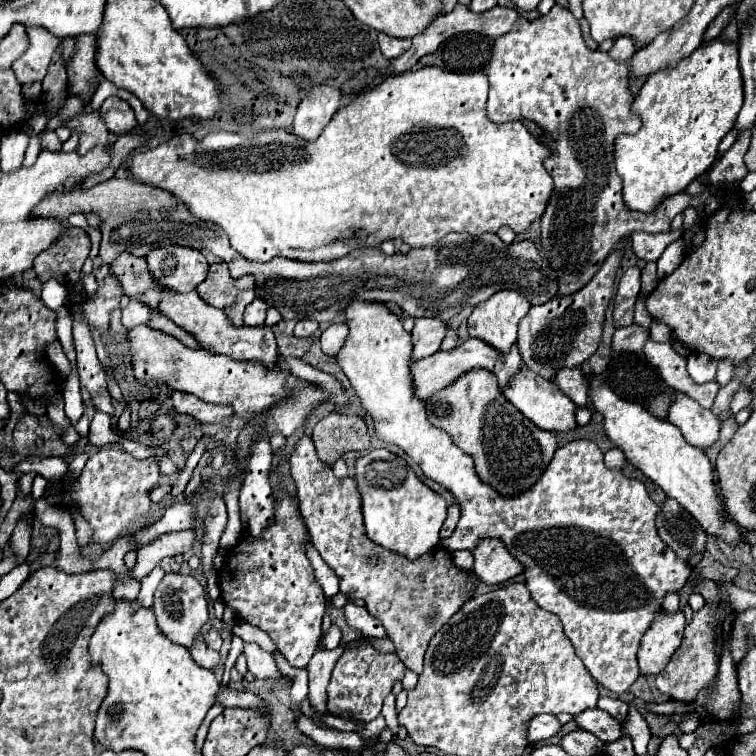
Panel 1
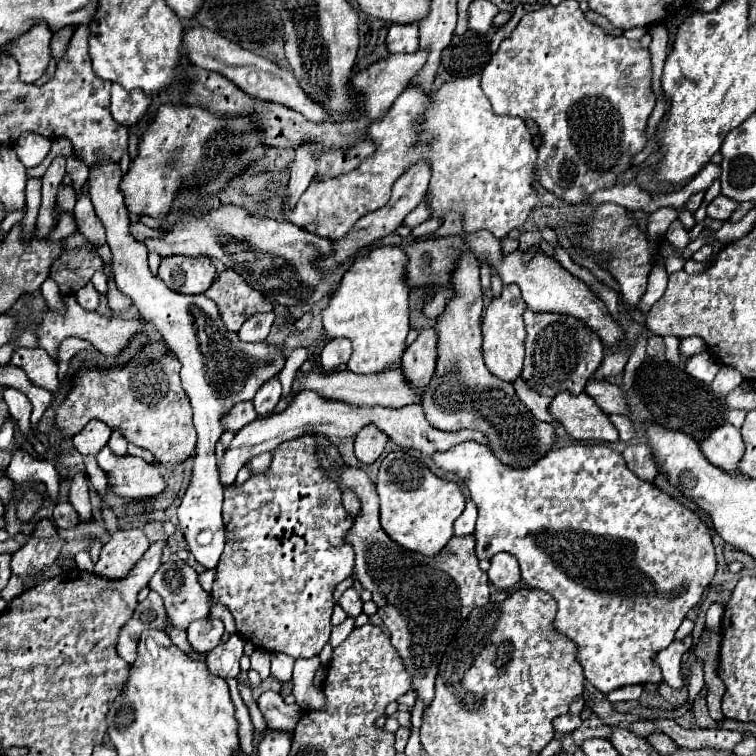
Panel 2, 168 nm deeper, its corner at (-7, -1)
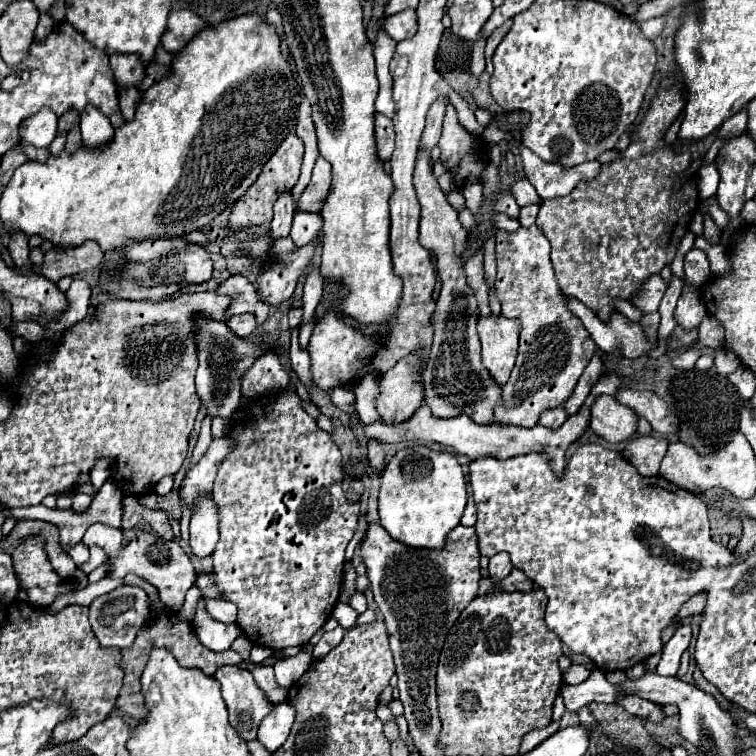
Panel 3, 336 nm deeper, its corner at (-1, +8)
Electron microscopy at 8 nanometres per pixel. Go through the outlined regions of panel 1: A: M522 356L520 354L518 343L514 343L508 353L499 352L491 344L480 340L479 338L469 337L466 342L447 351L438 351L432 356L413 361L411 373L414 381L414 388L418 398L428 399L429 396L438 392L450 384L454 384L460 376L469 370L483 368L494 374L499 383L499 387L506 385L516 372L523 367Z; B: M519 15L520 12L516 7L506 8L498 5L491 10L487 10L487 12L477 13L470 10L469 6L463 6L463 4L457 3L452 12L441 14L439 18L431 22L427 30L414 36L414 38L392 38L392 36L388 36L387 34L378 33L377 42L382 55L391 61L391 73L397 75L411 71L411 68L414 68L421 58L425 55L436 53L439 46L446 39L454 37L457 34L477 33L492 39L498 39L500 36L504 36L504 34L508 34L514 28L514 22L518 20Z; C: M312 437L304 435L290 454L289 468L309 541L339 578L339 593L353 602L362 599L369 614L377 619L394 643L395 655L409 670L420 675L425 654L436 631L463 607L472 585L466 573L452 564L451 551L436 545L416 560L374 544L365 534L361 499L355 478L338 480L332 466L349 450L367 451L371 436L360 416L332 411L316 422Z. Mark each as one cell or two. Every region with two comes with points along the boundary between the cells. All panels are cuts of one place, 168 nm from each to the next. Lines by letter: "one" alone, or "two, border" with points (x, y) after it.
A: one
B: two, border (411, 39), (407, 49), (391, 61)
C: two, border (311, 437), (310, 439), (317, 457), (331, 467)

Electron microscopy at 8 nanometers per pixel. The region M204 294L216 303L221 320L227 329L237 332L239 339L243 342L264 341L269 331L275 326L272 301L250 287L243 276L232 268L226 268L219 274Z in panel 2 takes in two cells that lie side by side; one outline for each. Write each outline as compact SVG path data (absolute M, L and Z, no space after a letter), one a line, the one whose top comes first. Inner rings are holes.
M232 268L219 274L204 294L216 303L221 320L229 331L239 332L249 317L274 309L272 301L250 287Z
M257 313L252 317L249 317L245 323L243 323L237 335L243 342L257 342L264 341L269 335L269 331L275 326L275 315L270 313Z

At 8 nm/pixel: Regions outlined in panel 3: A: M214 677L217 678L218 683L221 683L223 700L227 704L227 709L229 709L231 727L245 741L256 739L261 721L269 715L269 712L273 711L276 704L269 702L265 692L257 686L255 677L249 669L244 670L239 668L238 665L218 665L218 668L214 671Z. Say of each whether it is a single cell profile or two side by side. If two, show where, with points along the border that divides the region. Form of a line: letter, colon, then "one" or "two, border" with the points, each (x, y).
A: one

